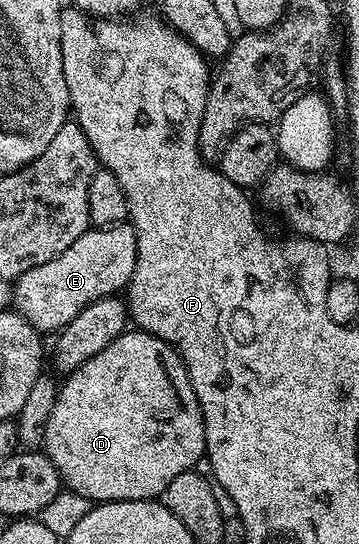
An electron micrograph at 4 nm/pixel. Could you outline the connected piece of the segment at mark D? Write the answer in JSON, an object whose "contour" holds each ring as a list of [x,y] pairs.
{"contour":[[[131,328],[117,340],[113,340],[93,360],[85,360],[81,368],[77,368],[73,373],[66,375],[62,379],[59,387],[59,395],[53,404],[53,416],[49,416],[49,424],[43,433],[42,449],[57,468],[62,485],[68,491],[87,497],[93,504],[104,502],[145,502],[158,499],[169,488],[169,484],[175,477],[181,476],[181,472],[196,469],[204,461],[207,445],[205,444],[205,424],[203,423],[203,413],[197,400],[197,392],[193,392],[193,384],[189,380],[189,372],[185,368],[182,356],[174,350],[165,340],[153,336],[149,332],[138,328]]]}

